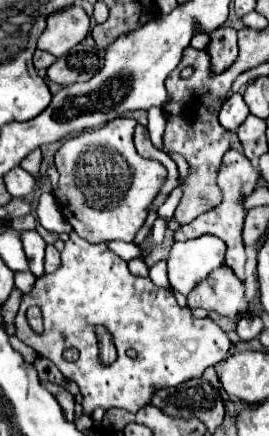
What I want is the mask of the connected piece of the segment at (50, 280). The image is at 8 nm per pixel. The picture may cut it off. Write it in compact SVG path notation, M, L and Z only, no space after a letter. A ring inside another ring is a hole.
M74 230L70 232L68 242L62 250L62 264L56 272L44 274L36 280L34 288L22 296L22 304L16 316L16 336L32 346L38 356L44 356L52 360L58 370L68 378L74 380L84 396L84 412L92 414L94 408L122 408L128 412L138 412L150 402L150 396L154 390L160 388L172 388L186 380L202 376L202 372L208 366L214 366L222 362L232 346L226 332L210 318L194 318L192 312L186 306L178 306L174 294L166 288L158 288L150 278L138 278L132 276L126 262L116 256L104 242L102 244L90 244L82 240ZM30 306L38 306L42 310L44 320L44 334L34 334L26 322L26 310ZM96 326L104 326L114 340L118 360L110 366L104 366L100 362L98 354L98 340L96 340ZM66 348L76 348L80 352L80 358L76 362L66 362L62 358L62 352ZM134 348L138 352L138 358L132 360L126 356L126 350Z

